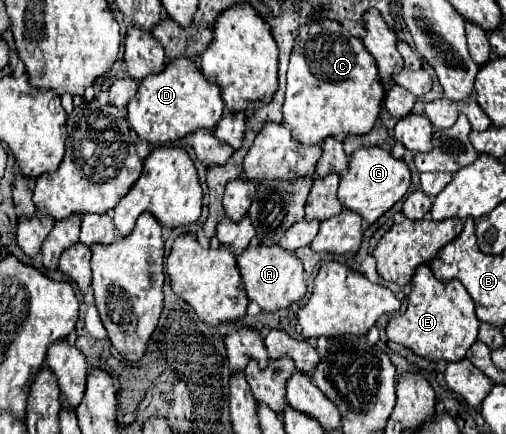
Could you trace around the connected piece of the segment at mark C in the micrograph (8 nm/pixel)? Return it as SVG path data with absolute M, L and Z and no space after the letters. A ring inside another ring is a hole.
M316 20L304 26L304 34L296 34L294 50L290 56L290 66L286 74L286 100L284 100L284 122L296 140L304 144L320 144L326 136L346 136L346 134L366 134L378 114L384 100L384 86L378 80L378 68L370 52L364 48L362 40L348 34L344 26L336 20Z

